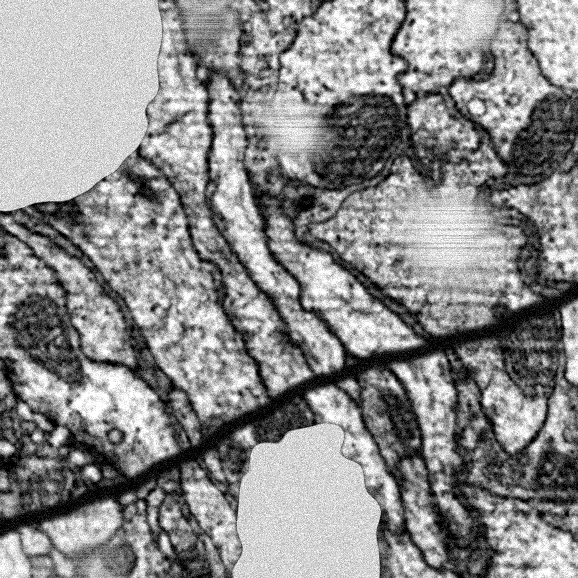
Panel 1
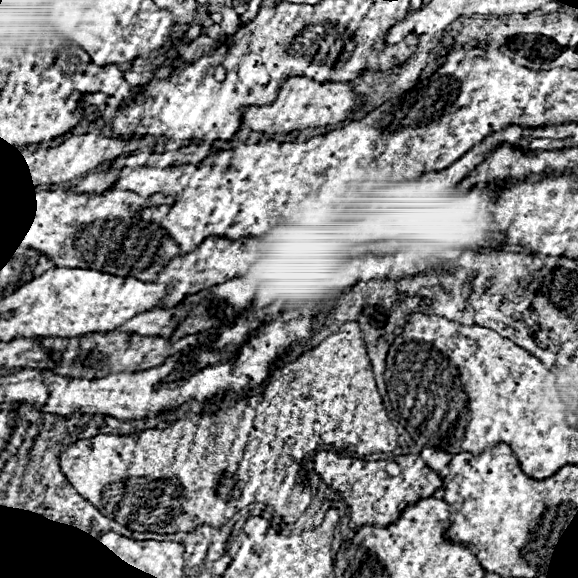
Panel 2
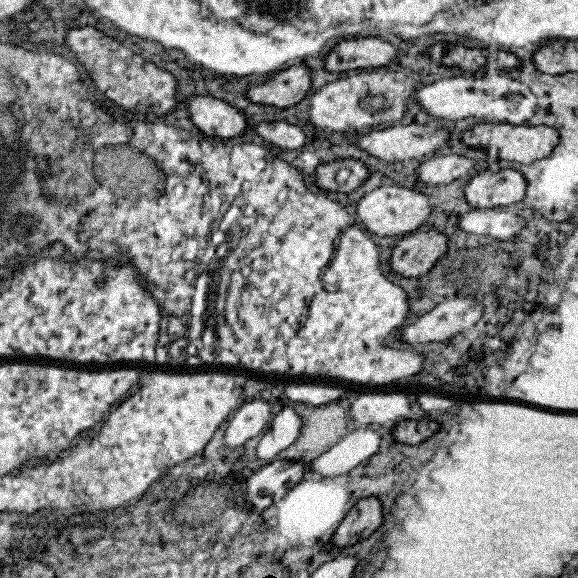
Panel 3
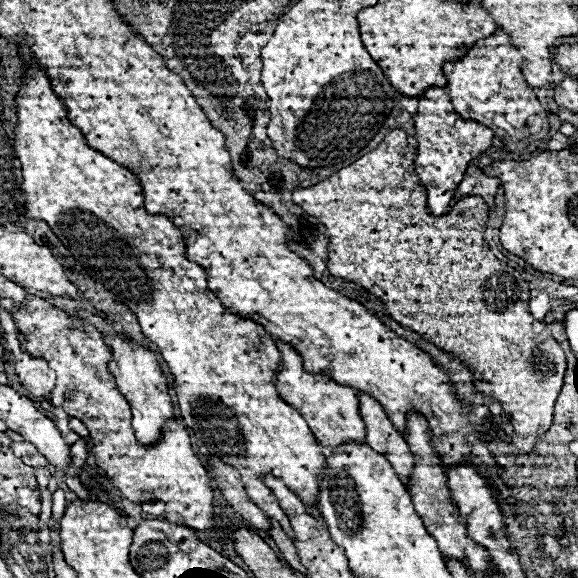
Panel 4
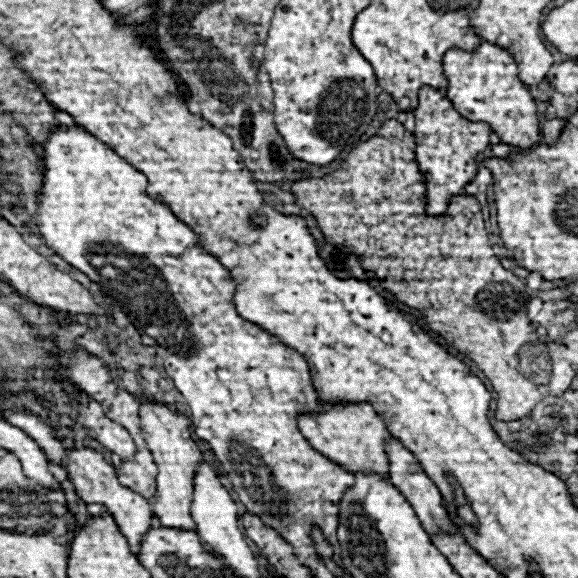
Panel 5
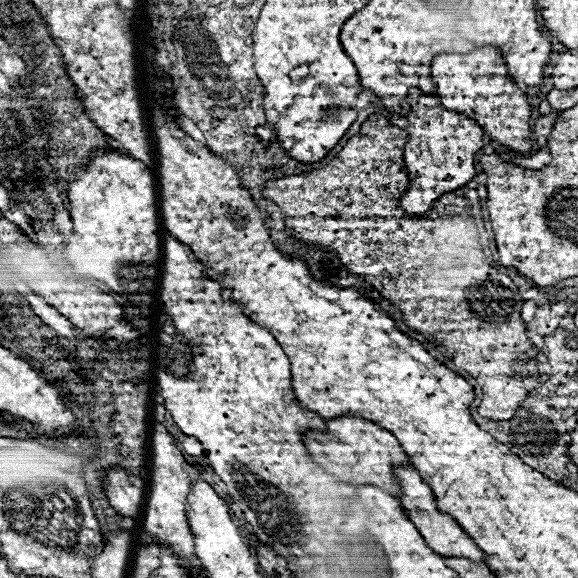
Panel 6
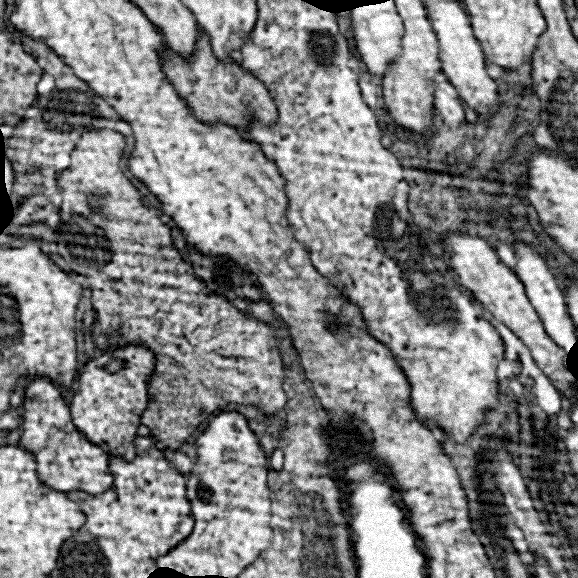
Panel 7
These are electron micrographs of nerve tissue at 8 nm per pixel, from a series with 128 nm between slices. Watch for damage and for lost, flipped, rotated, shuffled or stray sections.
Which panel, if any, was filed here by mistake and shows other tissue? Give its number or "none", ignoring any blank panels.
3

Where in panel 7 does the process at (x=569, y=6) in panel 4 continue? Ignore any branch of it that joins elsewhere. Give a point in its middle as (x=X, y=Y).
(x=29, y=520)

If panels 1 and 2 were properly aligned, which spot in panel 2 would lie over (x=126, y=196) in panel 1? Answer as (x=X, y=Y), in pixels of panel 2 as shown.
(x=436, y=160)

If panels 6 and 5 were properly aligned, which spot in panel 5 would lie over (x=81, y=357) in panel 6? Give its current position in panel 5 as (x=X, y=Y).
(x=70, y=356)

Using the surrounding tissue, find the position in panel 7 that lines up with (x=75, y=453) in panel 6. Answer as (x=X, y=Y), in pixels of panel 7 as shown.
(x=541, y=164)

